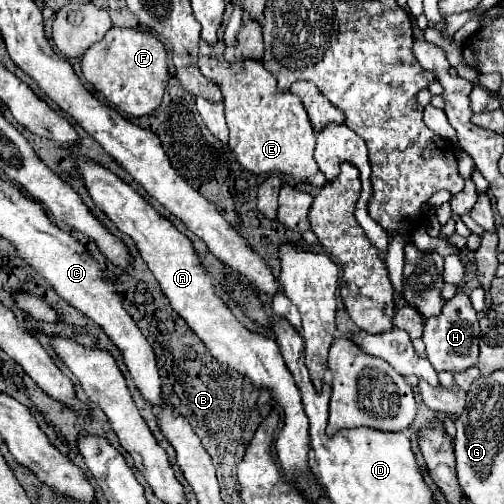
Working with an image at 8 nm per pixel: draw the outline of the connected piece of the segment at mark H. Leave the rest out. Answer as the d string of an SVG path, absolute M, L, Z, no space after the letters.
M456 293L450 301L446 301L442 313L438 317L432 317L424 323L424 345L428 353L428 361L432 367L440 371L450 371L450 373L462 373L470 367L476 365L478 361L478 315L472 307L472 301L464 293Z

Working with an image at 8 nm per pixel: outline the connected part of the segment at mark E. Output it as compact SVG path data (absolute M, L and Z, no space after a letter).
M202 57L198 67L204 77L222 89L226 121L230 129L228 147L242 169L254 175L284 173L290 175L296 183L308 181L314 173L320 171L312 157L316 135L302 103L290 91L278 91L276 77L270 75L260 61L218 61L214 57Z

